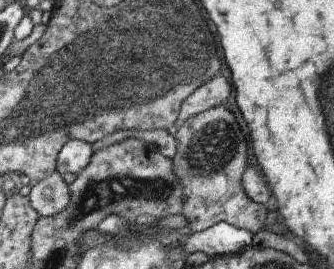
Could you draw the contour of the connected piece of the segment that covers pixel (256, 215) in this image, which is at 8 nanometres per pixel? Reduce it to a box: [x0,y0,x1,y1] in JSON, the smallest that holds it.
[170,105,266,232]

